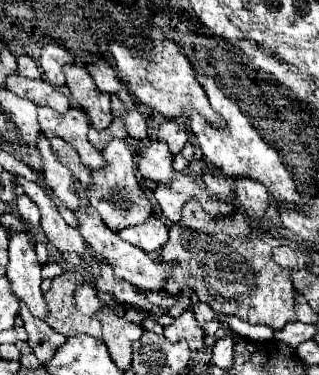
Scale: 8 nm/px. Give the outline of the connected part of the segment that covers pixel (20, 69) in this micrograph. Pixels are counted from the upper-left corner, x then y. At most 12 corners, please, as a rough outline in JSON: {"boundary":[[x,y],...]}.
{"boundary":[[27,55],[17,57],[17,73],[41,79],[41,71]]}

